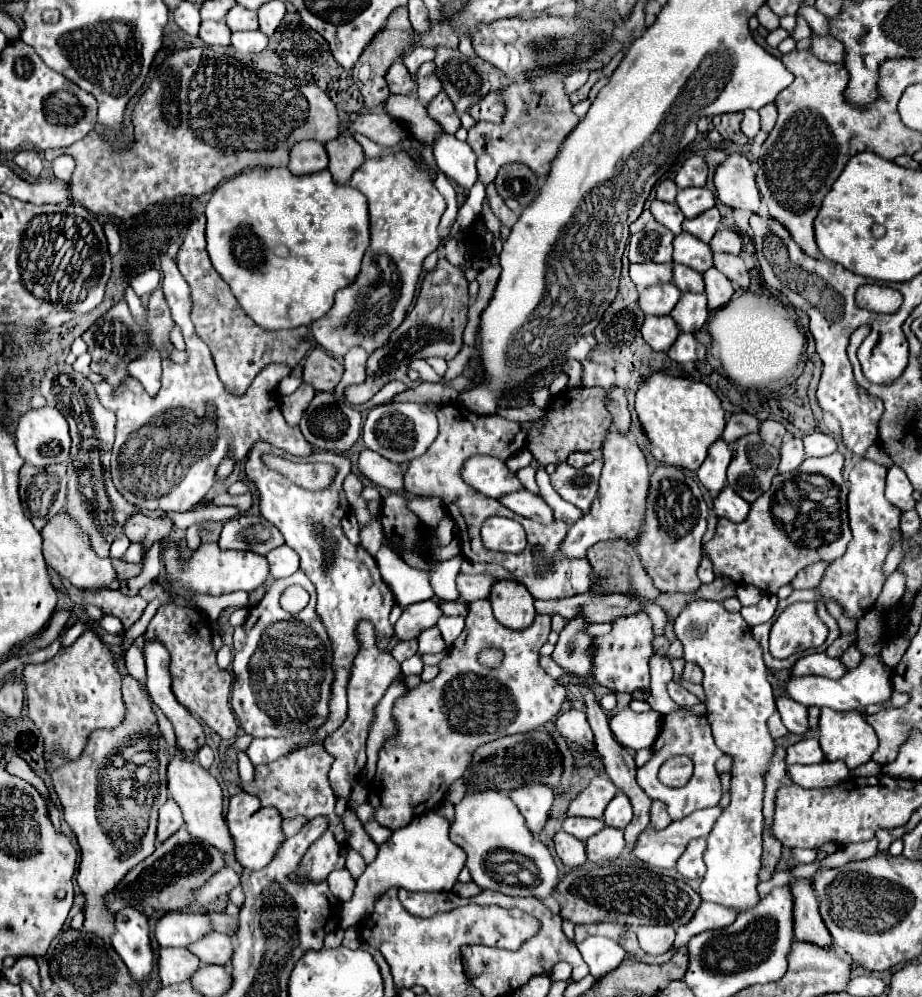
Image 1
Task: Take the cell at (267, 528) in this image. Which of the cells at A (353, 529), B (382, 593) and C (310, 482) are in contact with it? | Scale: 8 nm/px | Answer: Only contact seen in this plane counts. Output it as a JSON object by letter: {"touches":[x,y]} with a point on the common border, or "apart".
{"A":"apart","B":{"touches":[275,526]},"C":"apart"}

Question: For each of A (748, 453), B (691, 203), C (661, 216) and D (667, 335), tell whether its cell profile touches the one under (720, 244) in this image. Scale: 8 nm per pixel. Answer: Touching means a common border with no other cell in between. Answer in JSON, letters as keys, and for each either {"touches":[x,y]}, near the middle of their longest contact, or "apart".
{"A":"apart","B":"apart","C":"apart","D":"apart"}

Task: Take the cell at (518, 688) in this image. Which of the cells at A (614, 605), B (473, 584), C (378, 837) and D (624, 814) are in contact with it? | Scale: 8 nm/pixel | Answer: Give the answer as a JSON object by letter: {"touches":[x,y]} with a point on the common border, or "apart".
{"A":{"touches":[544,613]},"B":{"touches":[477,599]},"C":{"touches":[383,825]},"D":"apart"}

